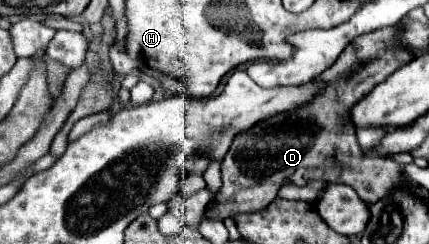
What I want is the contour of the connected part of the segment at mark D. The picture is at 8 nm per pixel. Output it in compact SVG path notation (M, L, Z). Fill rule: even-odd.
M390 25L354 39L342 51L338 61L322 73L322 77L330 79L330 83L326 91L318 95L318 99L290 115L266 119L234 139L228 155L222 161L222 189L214 203L216 217L224 219L236 213L268 207L278 197L284 183L298 187L304 187L308 181L346 183L354 187L354 191L366 203L376 203L400 183L400 169L392 159L364 159L354 127L348 123L348 109L354 105L354 99L360 99L360 87L374 87L382 83L386 71L396 71L410 61L408 53L404 51L396 57L384 51L396 45L396 31L398 27ZM342 147L358 149L344 151Z

